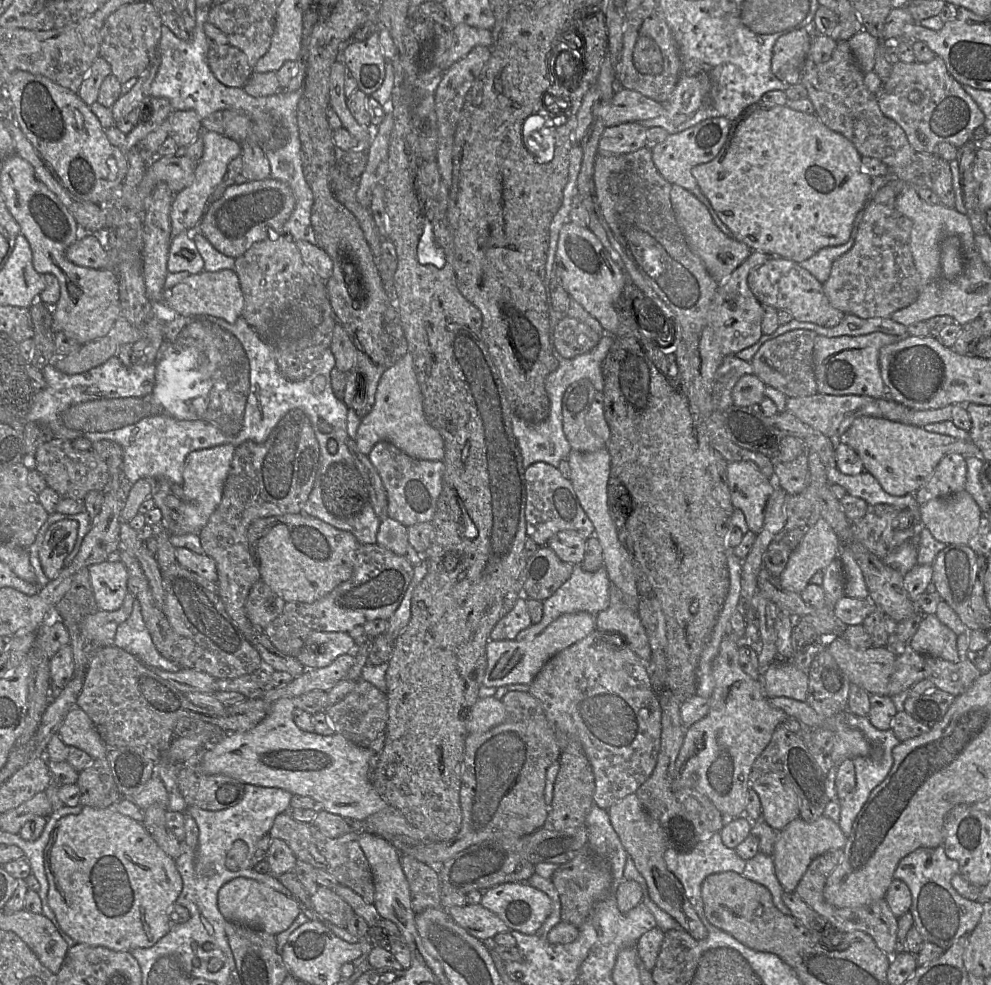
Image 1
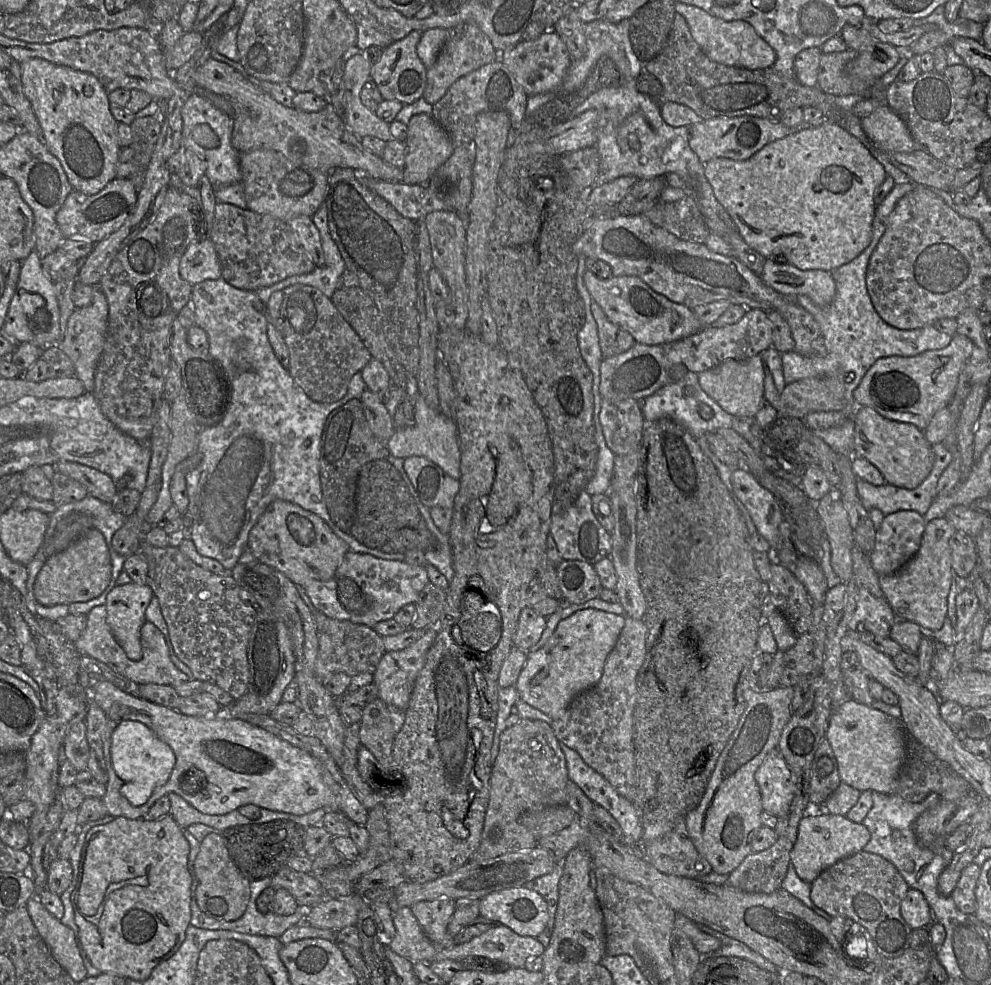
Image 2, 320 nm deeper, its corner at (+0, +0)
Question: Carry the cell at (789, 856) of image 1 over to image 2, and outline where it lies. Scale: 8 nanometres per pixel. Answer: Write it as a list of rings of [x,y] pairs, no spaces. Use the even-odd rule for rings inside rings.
[[[810,812],[800,820],[798,837],[790,853],[791,864],[798,876],[811,884],[822,871],[839,860],[863,851],[869,840],[870,832],[862,823],[828,812]]]

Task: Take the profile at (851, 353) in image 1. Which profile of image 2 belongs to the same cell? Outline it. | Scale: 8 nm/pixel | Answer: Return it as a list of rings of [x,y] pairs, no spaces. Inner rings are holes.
[[[955,333],[945,348],[928,350],[912,357],[890,356],[877,359],[853,391],[856,407],[873,408],[887,419],[911,423],[924,431],[935,413],[950,404],[959,374],[974,347],[967,336]]]

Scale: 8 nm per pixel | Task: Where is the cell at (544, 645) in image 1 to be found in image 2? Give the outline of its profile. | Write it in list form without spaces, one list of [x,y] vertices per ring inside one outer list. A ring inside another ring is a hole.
[[[594,608],[576,611],[561,620],[542,648],[528,652],[515,684],[520,699],[553,720],[561,718],[578,694],[598,683],[624,625],[625,616]]]

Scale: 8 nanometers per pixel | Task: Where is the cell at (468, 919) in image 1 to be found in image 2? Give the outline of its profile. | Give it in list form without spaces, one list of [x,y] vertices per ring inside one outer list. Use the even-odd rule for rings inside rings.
[[[494,924],[468,942],[438,949],[431,961],[461,961],[478,956],[505,967],[523,968],[529,958],[541,957],[545,948],[534,937],[521,936],[502,924]]]

